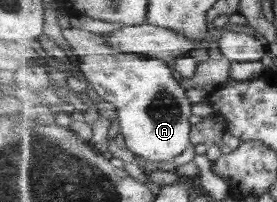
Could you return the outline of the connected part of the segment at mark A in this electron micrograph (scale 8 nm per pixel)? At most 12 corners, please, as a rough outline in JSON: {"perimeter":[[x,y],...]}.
{"perimeter":[[65,29],[79,69],[117,106],[134,156],[191,145],[191,101],[167,61]]}

